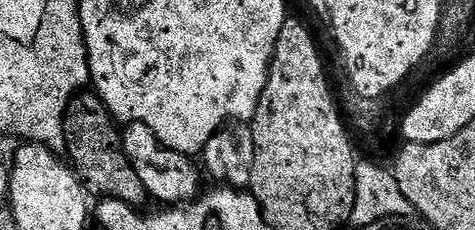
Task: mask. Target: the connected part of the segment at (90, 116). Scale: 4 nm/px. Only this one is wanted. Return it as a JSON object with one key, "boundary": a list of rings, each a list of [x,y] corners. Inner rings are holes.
{"boundary":[[[80,92],[71,99],[63,117],[63,144],[75,177],[92,199],[112,198],[136,208],[142,207],[143,201],[148,201],[145,184],[141,184],[137,172],[133,172],[133,164],[129,164],[129,156],[125,156],[123,151],[120,127],[98,94]]]}

